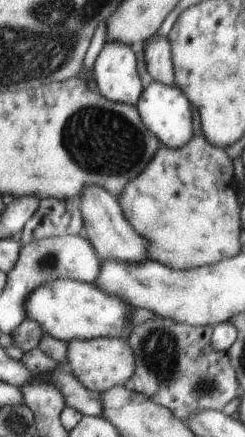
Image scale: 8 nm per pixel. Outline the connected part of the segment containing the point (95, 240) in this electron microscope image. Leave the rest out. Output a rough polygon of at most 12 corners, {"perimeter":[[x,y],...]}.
{"perimeter":[[90,185],[79,200],[84,236],[101,260],[149,259],[152,244],[115,196]]}

